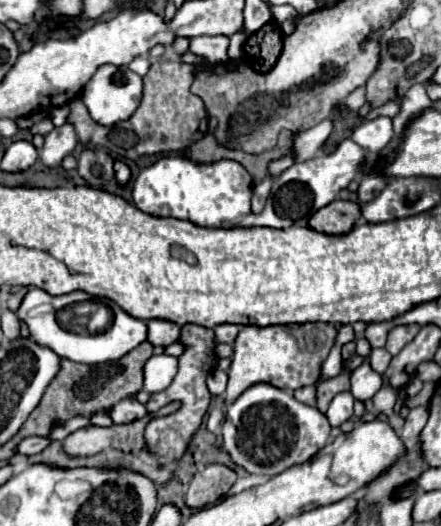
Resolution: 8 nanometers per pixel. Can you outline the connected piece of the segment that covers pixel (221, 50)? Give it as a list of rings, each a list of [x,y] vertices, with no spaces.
[[[191,38],[189,52],[209,58],[211,64],[227,62],[229,38]]]

